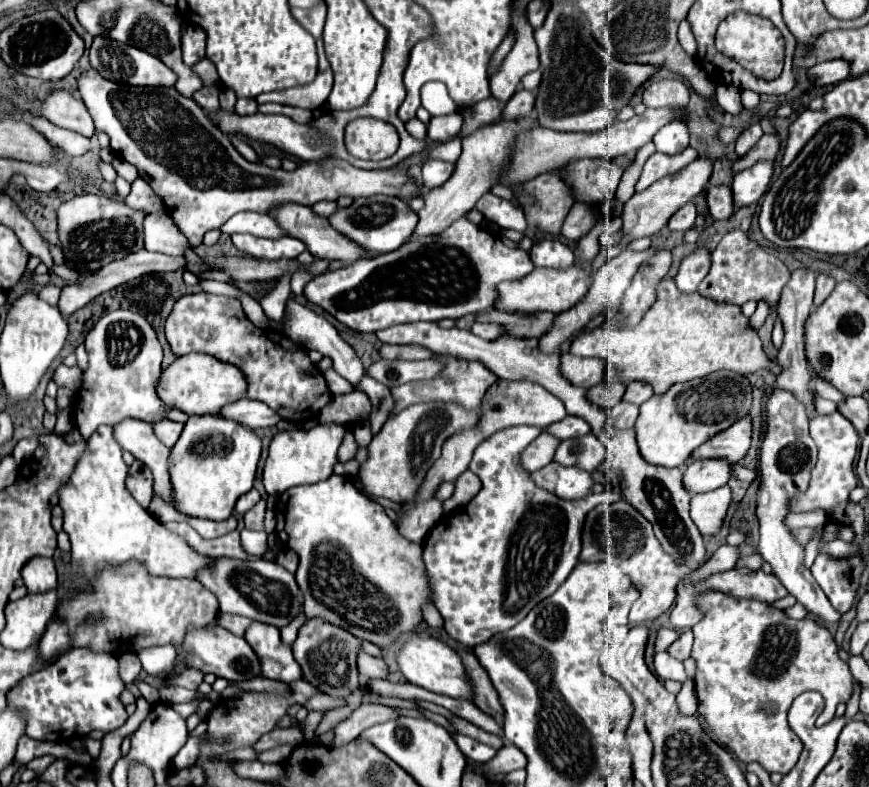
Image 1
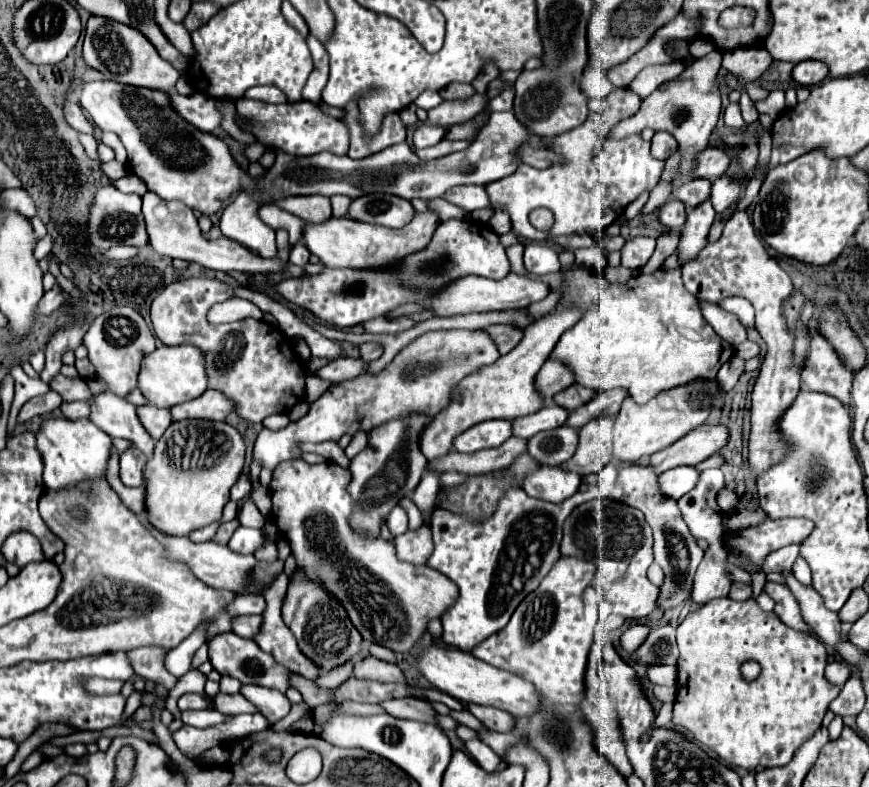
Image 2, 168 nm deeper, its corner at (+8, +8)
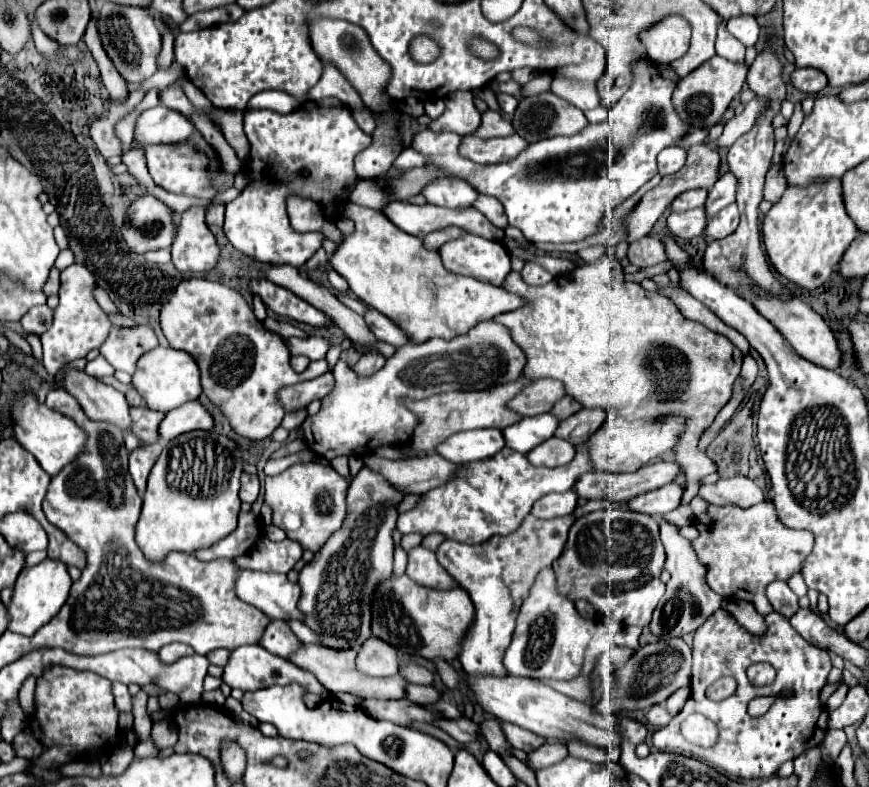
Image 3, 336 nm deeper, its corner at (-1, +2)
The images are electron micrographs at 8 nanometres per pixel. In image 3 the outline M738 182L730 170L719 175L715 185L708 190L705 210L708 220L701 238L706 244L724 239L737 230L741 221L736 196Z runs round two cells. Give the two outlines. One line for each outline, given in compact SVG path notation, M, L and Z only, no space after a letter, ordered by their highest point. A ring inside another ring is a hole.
M729 170L719 175L715 185L711 190L708 190L705 202L707 217L711 218L717 212L727 207L727 205L736 202L737 190L738 182L733 172Z
M732 202L723 210L717 212L716 215L708 218L701 238L708 244L731 235L739 226L740 215L737 202Z

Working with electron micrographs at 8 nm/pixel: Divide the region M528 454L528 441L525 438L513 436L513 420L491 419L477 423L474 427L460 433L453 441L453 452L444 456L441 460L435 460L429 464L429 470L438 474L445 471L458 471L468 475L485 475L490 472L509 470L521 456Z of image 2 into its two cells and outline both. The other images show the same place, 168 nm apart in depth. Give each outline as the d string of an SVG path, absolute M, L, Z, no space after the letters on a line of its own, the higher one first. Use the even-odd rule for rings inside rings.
M513 420L482 421L454 438L453 450L460 454L471 454L498 447L510 436L513 436Z
M510 436L498 447L483 449L471 454L460 454L453 450L449 456L429 464L429 470L438 474L445 471L458 471L468 475L485 475L490 472L509 470L521 456L528 454L528 441L518 436Z

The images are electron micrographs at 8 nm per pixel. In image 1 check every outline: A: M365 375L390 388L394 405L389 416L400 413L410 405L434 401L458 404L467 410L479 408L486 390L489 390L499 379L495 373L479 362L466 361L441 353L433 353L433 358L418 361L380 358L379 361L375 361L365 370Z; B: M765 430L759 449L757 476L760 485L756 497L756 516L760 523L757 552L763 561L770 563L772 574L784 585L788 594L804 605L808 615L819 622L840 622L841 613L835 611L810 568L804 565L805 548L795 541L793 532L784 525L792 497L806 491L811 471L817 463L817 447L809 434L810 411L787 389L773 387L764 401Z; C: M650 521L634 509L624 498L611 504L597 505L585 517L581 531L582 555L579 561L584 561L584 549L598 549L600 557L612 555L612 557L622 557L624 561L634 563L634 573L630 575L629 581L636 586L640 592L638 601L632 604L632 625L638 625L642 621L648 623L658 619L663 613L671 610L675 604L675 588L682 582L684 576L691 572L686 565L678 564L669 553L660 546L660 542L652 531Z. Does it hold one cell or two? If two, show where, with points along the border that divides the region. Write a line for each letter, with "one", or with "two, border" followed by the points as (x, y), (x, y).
A: two, border (433, 358), (443, 367), (436, 375), (429, 379), (405, 382), (390, 389)
B: one
C: one

